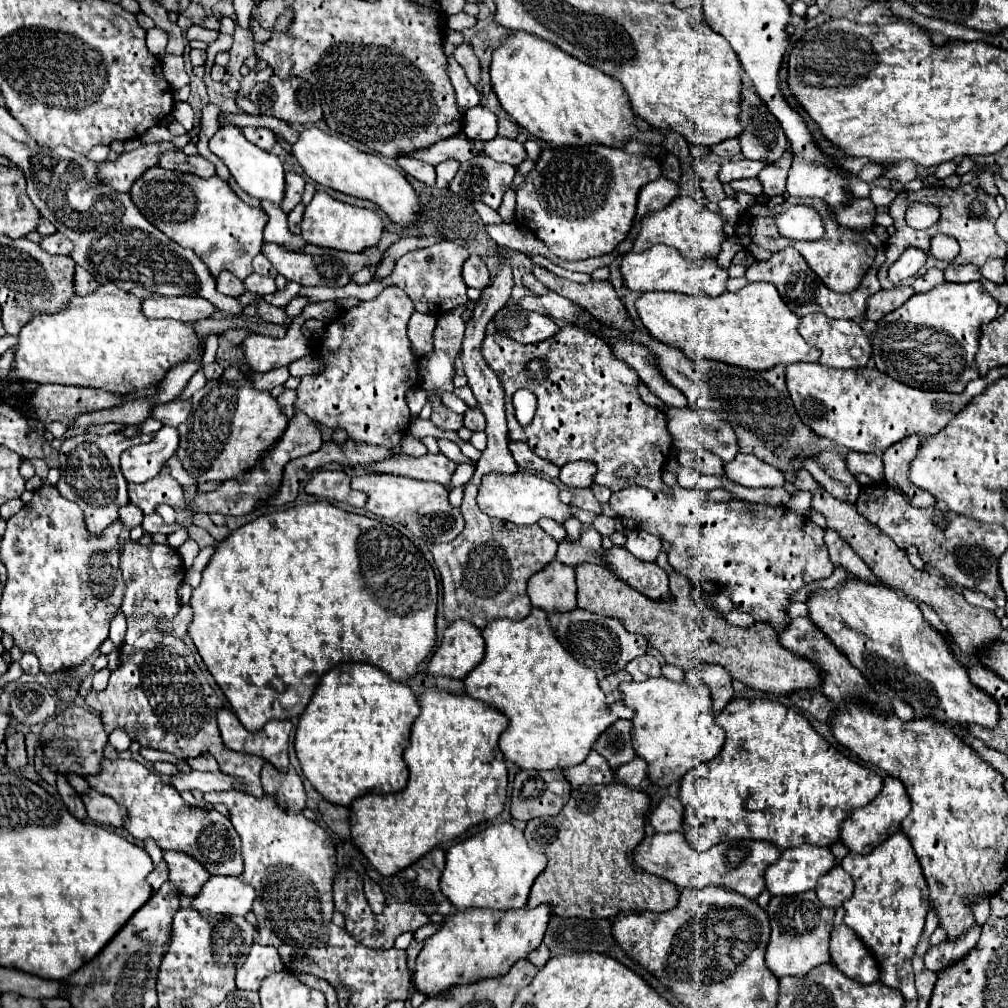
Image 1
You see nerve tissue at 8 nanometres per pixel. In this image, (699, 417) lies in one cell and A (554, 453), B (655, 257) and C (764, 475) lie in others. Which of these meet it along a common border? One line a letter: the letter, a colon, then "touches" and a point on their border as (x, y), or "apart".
A: touches (668, 432)
B: apart
C: touches (732, 458)

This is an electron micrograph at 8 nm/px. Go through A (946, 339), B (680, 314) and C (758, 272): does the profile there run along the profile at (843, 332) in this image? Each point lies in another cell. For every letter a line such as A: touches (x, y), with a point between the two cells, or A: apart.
A: touches (870, 345)
B: touches (808, 343)
C: touches (826, 316)

